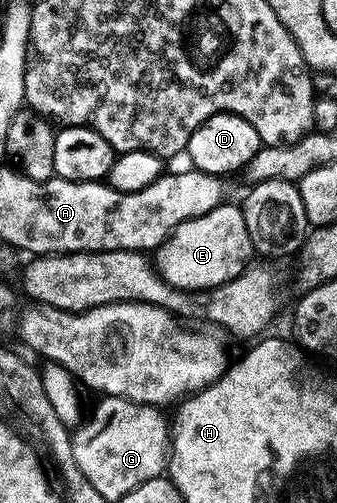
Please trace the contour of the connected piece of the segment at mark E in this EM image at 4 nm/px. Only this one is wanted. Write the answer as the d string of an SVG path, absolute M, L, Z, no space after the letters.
M223 203L207 211L207 215L179 223L179 227L175 227L169 238L155 250L157 270L174 289L218 289L249 268L255 257L251 235L241 208L229 204Z

